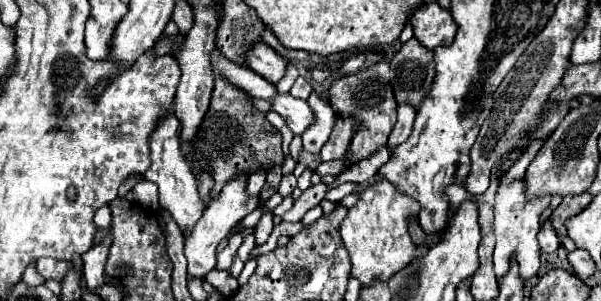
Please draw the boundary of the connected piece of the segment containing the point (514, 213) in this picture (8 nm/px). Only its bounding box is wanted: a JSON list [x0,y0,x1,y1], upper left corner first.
[493,178,551,280]

